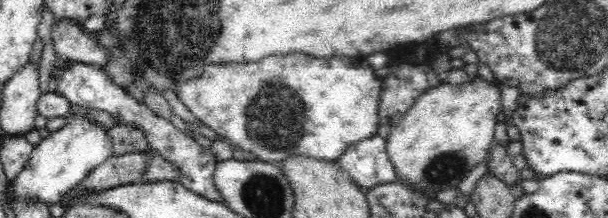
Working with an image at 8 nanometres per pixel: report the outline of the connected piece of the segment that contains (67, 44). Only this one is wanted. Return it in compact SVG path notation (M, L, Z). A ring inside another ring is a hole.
M55 18L50 40L58 58L67 58L86 65L99 64L103 67L109 56L109 49L101 48L97 41L85 35L70 18Z

